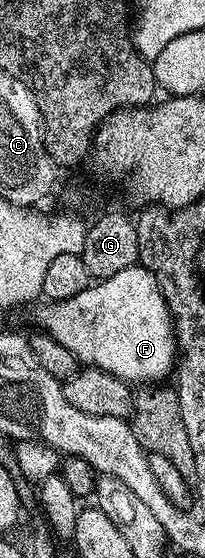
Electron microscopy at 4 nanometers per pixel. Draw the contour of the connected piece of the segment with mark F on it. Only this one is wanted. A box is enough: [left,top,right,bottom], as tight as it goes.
[36,264,178,384]

